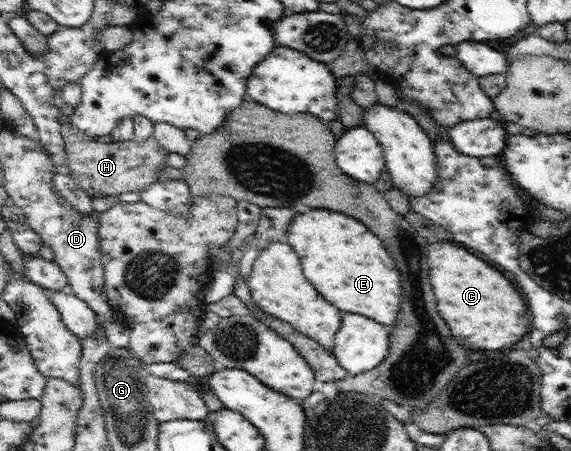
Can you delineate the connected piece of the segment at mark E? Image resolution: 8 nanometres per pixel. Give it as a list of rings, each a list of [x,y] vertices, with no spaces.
[[[329,209],[297,212],[289,231],[288,244],[299,253],[305,277],[341,312],[358,313],[391,329],[403,299],[401,275],[383,243],[355,217]]]

